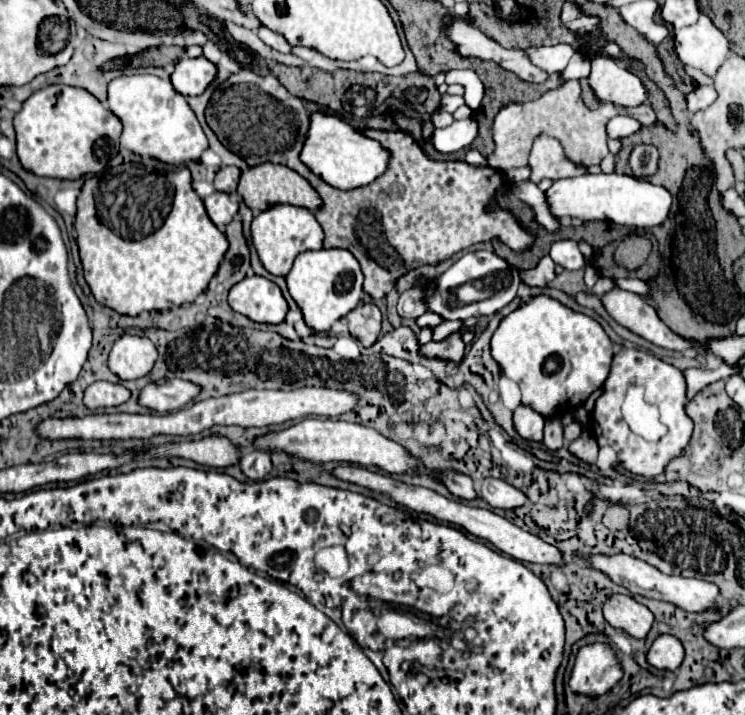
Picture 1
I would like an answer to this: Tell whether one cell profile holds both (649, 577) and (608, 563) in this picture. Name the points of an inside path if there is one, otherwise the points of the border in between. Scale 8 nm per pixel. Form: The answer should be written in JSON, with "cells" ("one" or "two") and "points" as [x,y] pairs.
{"cells":"one","points":[[628,571]]}

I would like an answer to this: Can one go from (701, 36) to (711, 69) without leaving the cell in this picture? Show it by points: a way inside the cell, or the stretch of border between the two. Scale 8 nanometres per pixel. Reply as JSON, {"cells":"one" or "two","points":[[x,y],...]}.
{"cells":"one","points":[[708,53]]}

